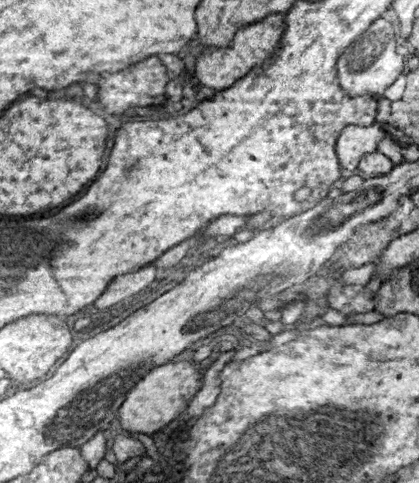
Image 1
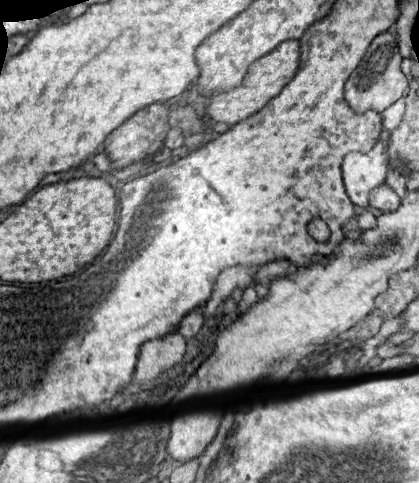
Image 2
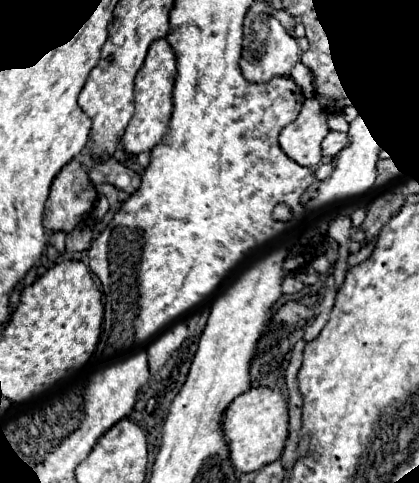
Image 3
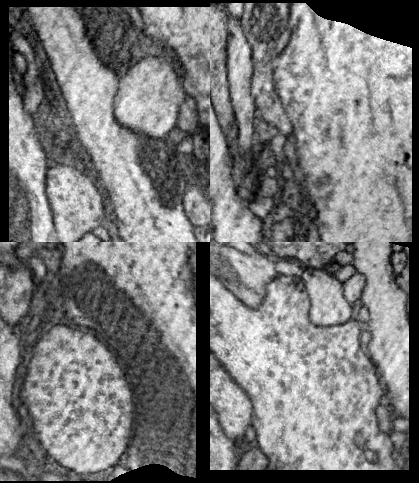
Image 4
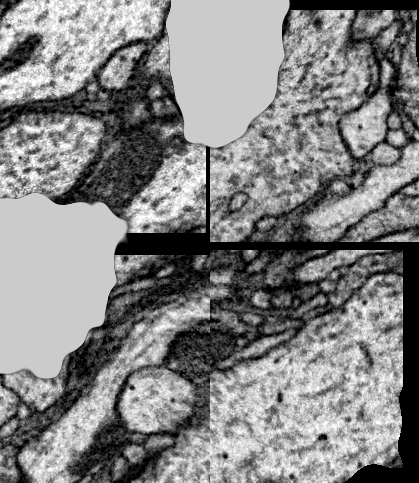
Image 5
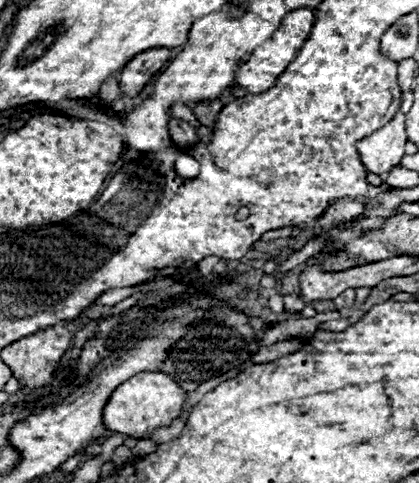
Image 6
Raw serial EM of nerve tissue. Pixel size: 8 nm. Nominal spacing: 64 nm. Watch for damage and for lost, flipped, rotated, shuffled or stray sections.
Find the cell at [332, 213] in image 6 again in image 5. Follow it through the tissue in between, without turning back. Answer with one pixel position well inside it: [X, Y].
[338, 188]

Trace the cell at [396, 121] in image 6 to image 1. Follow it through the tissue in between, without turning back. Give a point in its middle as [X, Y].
[355, 141]

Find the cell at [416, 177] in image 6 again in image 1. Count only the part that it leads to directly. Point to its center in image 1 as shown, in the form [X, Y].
[376, 163]

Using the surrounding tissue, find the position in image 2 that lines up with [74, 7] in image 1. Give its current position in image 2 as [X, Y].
[73, 75]

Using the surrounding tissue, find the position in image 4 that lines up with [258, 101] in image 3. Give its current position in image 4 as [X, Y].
[277, 317]

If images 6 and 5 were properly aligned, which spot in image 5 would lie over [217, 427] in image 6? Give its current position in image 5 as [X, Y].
[213, 415]

